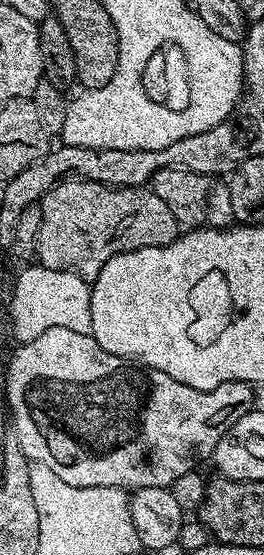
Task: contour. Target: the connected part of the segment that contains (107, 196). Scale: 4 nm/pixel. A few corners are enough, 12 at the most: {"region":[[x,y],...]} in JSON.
{"region":[[64,179],[38,204],[38,264],[95,282],[181,232],[147,187]]}

